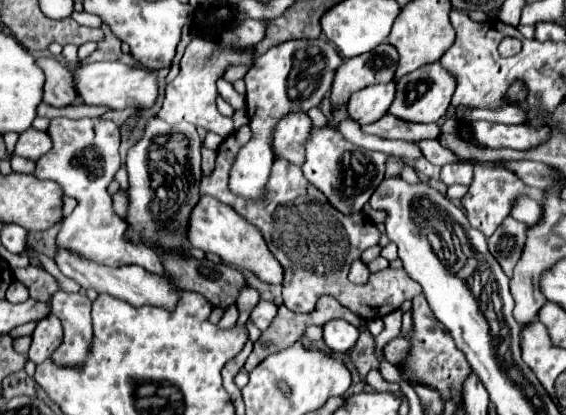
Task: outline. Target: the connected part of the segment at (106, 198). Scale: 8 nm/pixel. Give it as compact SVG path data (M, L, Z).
M53 118L49 126L49 136L53 138L53 148L37 160L35 176L39 180L53 180L61 186L65 196L73 196L78 205L71 215L65 218L61 232L57 236L57 246L65 246L67 250L77 250L77 254L85 254L85 258L93 258L95 262L107 266L125 266L137 264L143 266L151 274L167 274L161 266L157 254L131 240L125 242L127 222L121 220L111 206L111 196L107 192L109 182L121 166L119 160L119 128L105 118Z

